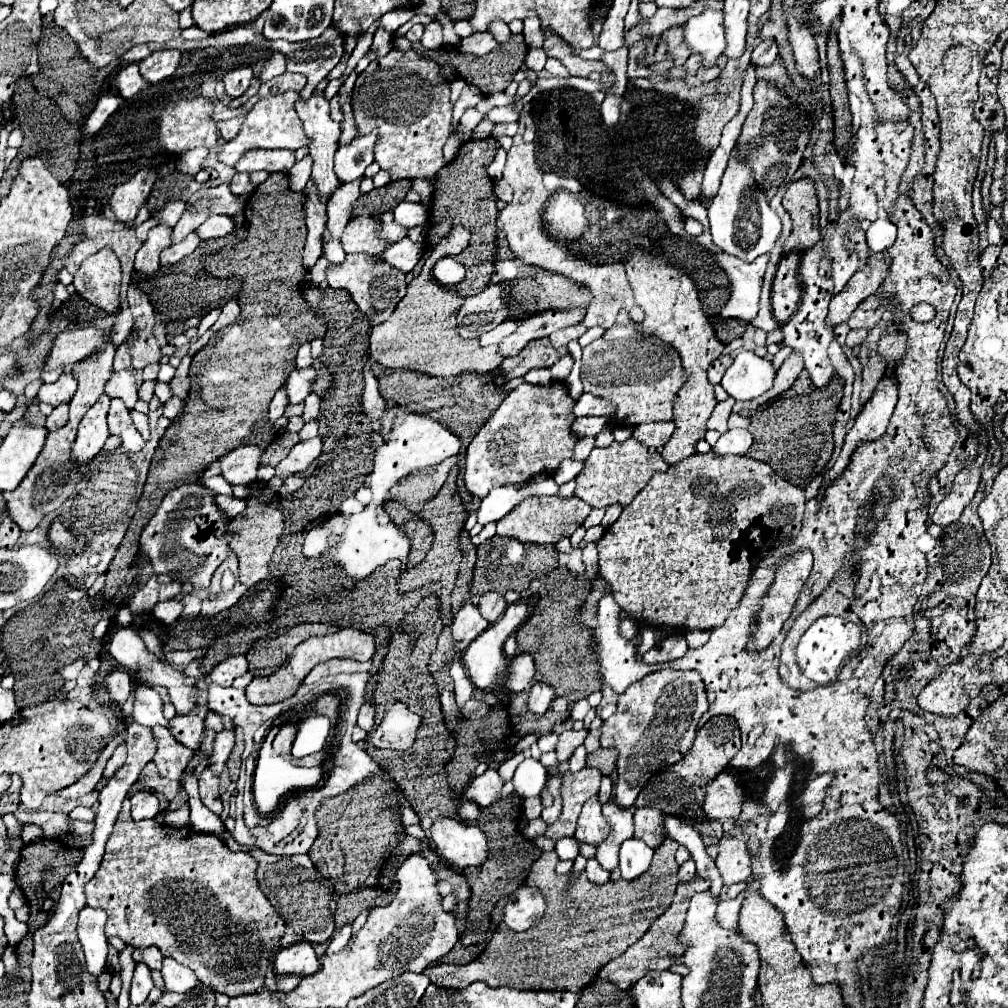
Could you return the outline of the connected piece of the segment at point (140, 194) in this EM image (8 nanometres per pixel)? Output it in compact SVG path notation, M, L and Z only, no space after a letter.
M140 170L134 178L130 178L126 184L120 184L114 190L110 206L120 222L126 224L126 222L132 222L136 218L138 208L148 198L154 180L156 180L154 170Z

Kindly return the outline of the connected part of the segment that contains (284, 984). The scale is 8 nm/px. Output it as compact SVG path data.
M283 976L282 979L277 981L277 989L280 992L287 993L292 991L299 984L299 982L299 976Z

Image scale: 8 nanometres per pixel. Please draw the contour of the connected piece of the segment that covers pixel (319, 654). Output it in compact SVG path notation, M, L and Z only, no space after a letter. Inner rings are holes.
M344 628L344 630L338 630L334 634L328 634L328 636L310 636L308 640L300 642L292 656L286 660L284 666L278 668L278 672L266 676L266 678L260 678L256 676L248 688L246 688L246 698L250 700L250 704L276 704L276 702L282 702L286 698L290 698L302 678L318 664L318 662L324 662L324 660L330 660L330 658L352 658L352 660L358 660L358 662L366 662L372 658L374 654L374 636L372 634L366 634L366 632L360 632L360 630L352 630L352 628Z

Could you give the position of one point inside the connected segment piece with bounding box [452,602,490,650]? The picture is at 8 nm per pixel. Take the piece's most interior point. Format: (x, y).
(468, 624)

